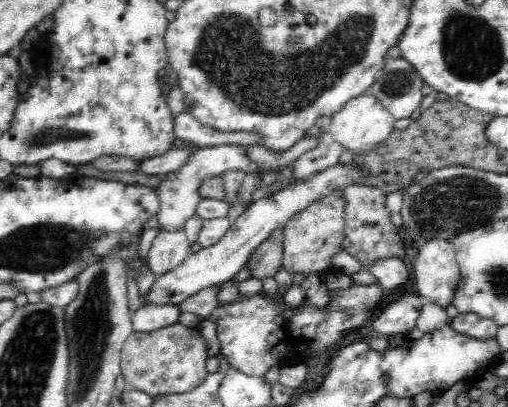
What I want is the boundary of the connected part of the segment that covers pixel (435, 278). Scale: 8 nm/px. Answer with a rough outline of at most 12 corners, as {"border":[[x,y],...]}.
{"border":[[429,238],[413,264],[426,302],[452,304],[460,281],[452,241]]}

